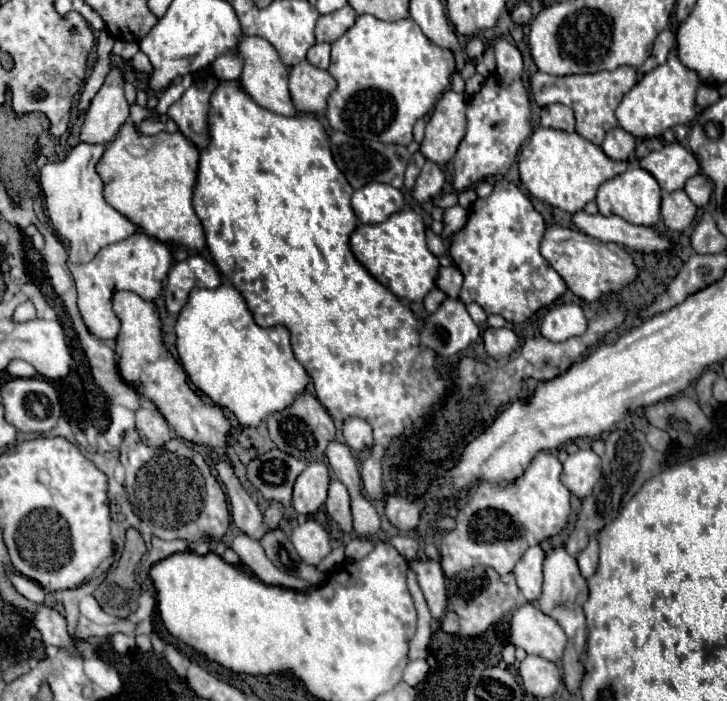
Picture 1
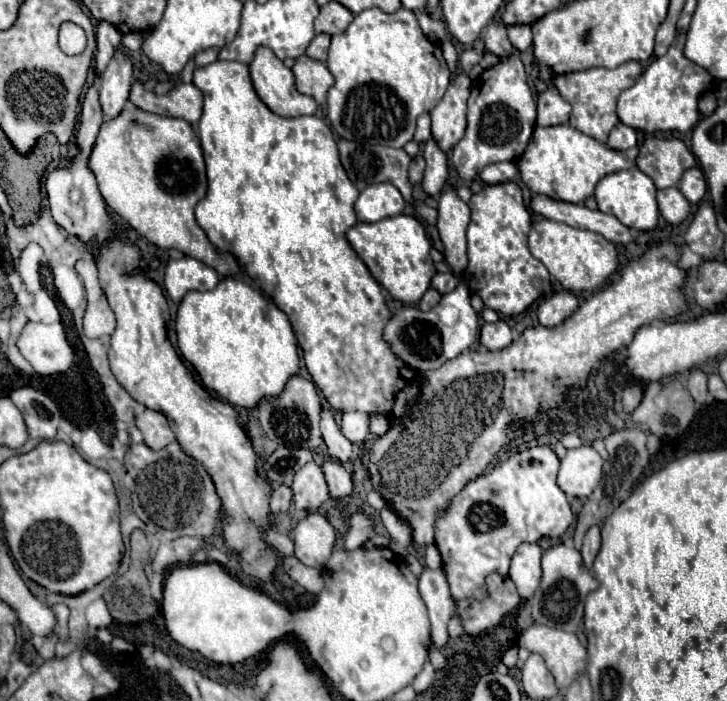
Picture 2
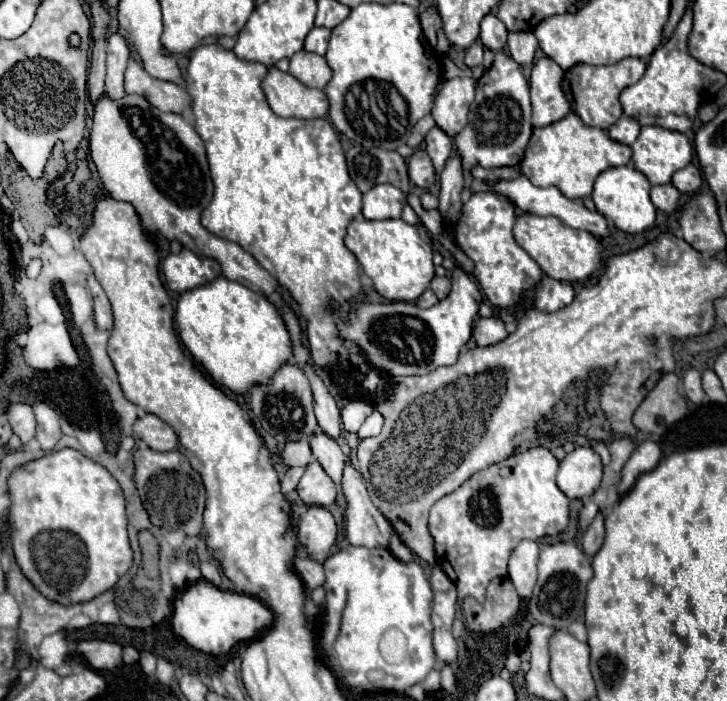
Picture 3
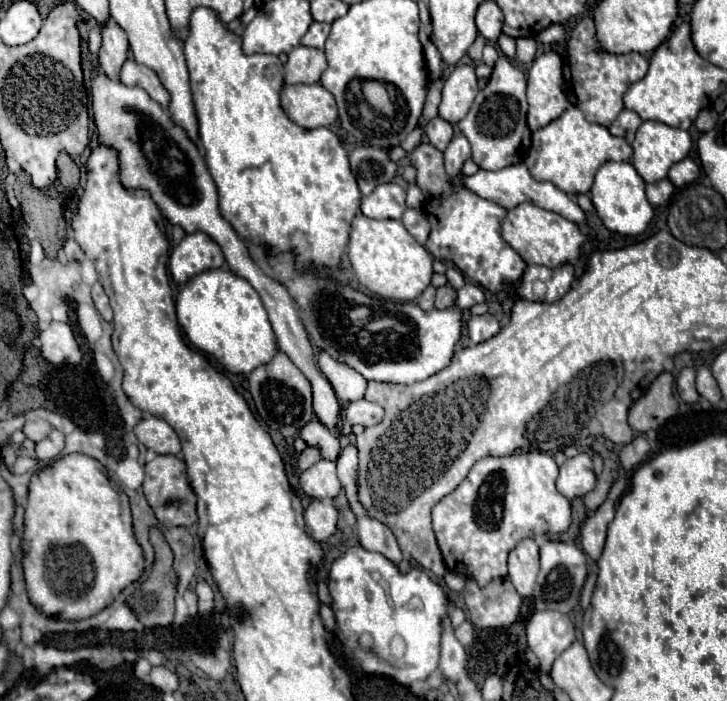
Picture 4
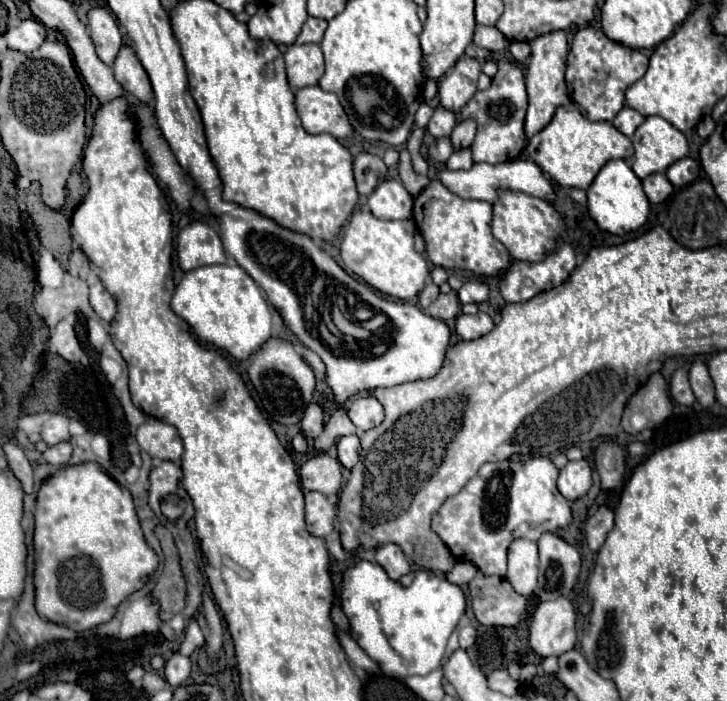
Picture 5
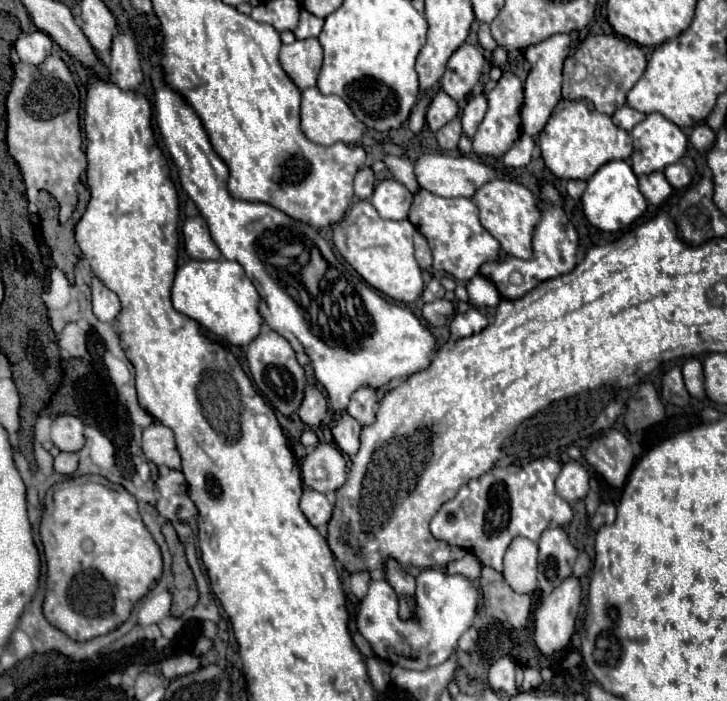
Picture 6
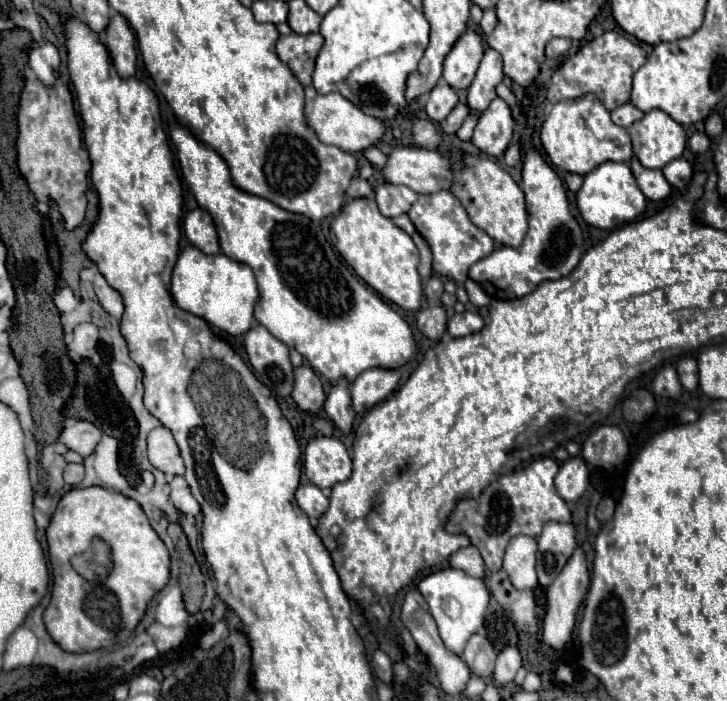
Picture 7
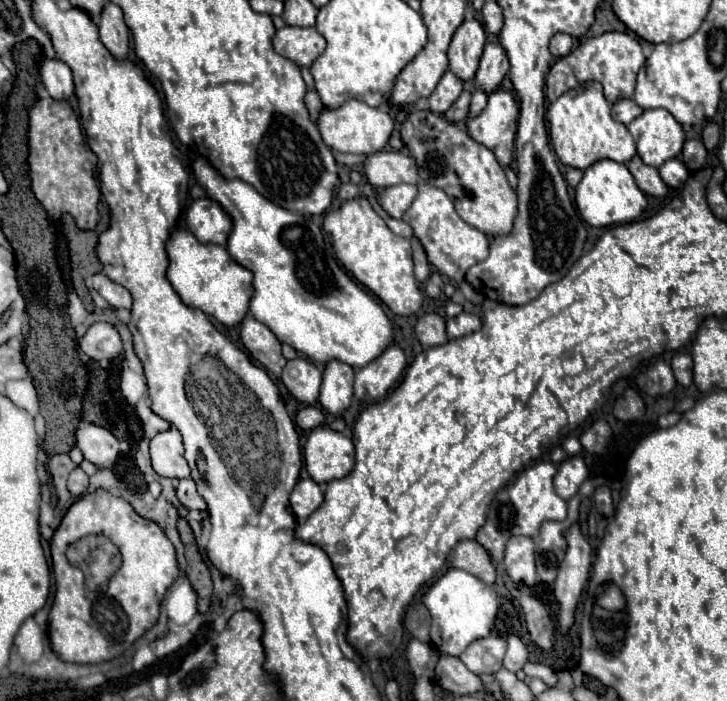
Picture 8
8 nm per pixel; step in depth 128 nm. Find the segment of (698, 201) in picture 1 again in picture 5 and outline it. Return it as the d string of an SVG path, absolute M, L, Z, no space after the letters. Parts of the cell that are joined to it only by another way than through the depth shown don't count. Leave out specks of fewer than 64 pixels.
M684 158L684 160L678 160L676 164L672 164L668 170L666 170L666 176L668 180L672 182L672 186L686 186L686 184L692 184L700 174L700 166L696 160L692 158Z

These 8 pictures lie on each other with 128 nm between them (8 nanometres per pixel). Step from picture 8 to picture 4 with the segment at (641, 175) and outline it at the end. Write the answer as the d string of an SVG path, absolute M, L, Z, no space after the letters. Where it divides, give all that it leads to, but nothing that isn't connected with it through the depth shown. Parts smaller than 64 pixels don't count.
M668 178L656 182L656 184L646 184L646 192L648 192L648 200L652 200L652 206L660 206L666 204L674 192L674 186Z

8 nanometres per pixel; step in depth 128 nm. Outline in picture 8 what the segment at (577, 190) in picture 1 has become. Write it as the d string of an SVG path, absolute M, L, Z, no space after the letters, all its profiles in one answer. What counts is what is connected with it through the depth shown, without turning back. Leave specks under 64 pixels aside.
M582 82L578 88L564 92L548 106L546 118L550 124L550 142L554 152L566 166L584 170L588 164L602 158L626 164L636 154L636 142L628 128L622 122L612 120L610 102L604 98L600 82Z

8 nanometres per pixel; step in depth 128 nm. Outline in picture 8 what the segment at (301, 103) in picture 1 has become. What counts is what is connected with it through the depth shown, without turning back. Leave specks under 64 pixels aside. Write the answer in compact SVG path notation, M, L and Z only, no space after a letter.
M284 26L276 30L272 44L280 56L290 58L298 66L310 66L326 48L326 40L318 34L316 28L300 26Z

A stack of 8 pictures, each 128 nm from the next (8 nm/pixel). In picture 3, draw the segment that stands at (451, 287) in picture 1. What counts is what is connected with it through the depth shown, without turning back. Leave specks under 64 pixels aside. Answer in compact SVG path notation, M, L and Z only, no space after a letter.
M446 276L444 278L434 278L430 288L438 296L438 300L444 300L448 296L448 292L450 292L450 278L446 278Z

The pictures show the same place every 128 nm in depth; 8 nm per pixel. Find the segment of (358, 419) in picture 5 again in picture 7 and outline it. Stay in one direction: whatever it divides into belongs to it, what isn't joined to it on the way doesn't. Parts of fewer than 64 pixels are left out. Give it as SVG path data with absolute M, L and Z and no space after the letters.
M370 368L352 382L352 406L358 414L364 414L378 402L386 400L400 380L400 368Z

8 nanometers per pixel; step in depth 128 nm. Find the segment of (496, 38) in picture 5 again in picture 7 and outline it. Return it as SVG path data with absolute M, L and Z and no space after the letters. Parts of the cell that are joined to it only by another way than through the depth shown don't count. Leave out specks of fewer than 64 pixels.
M486 10L484 16L482 16L482 20L480 20L482 32L484 32L484 34L490 34L490 32L494 30L496 22L498 22L498 20L496 20L496 12L494 12L494 10Z

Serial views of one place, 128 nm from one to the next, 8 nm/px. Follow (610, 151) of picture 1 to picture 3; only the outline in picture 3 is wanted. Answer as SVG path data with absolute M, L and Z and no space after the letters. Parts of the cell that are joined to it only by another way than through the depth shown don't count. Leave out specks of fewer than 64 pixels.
M620 116L620 120L608 130L612 140L622 144L632 144L640 134L640 124L630 116Z

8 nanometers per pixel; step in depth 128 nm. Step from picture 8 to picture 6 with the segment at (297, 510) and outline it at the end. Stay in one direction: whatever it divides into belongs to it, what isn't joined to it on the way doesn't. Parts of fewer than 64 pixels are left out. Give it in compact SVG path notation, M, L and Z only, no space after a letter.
M304 488L300 498L300 508L306 514L308 522L316 528L324 526L332 516L332 504L326 500L322 492L316 492L312 488Z

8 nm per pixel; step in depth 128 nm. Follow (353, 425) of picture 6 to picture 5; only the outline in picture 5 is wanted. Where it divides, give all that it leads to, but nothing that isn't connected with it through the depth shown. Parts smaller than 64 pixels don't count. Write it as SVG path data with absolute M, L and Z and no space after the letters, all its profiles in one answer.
M352 434L352 436L342 436L338 440L338 460L344 468L352 468L356 464L356 460L360 460L360 438L358 434Z

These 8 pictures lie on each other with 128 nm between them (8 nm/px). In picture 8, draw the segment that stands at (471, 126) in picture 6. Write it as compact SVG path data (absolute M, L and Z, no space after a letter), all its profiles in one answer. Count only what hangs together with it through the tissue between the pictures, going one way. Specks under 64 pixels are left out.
M488 42L484 46L484 56L480 58L480 68L476 72L476 86L486 92L496 90L506 76L508 66L508 56L500 42Z

